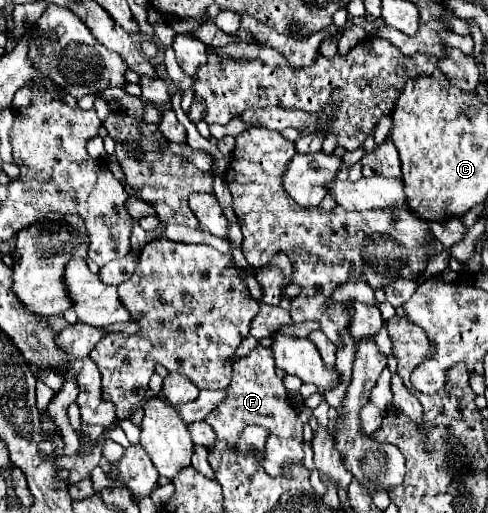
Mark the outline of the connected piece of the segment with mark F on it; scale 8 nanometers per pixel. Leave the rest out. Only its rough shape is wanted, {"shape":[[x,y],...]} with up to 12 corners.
{"shape":[[270,347],[232,365],[206,423],[228,447],[268,429],[268,475],[304,465],[302,421]]}

